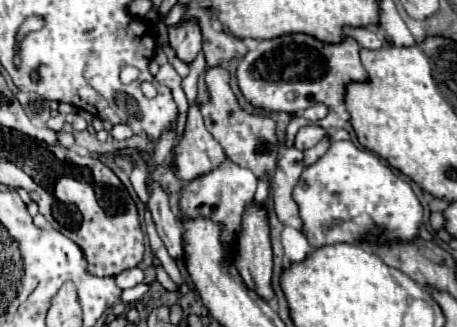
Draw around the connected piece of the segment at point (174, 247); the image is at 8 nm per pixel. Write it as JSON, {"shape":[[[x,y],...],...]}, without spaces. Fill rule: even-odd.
{"shape":[[[152,182],[152,192],[150,192],[150,202],[148,204],[150,204],[150,210],[152,210],[152,218],[156,222],[158,234],[166,244],[168,254],[178,262],[186,262],[182,226],[176,220],[176,216],[170,212],[168,198],[166,198],[164,190],[158,186],[158,182]]]}

